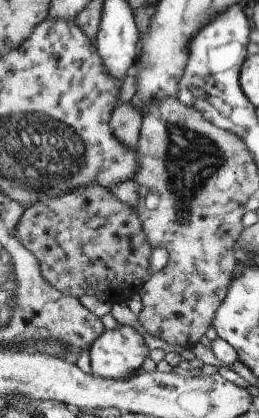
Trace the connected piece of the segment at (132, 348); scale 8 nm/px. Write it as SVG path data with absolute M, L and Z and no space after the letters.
M119 324L113 330L104 330L91 344L88 360L91 372L104 379L126 379L132 377L141 368L143 360L149 354L143 337L132 327Z

